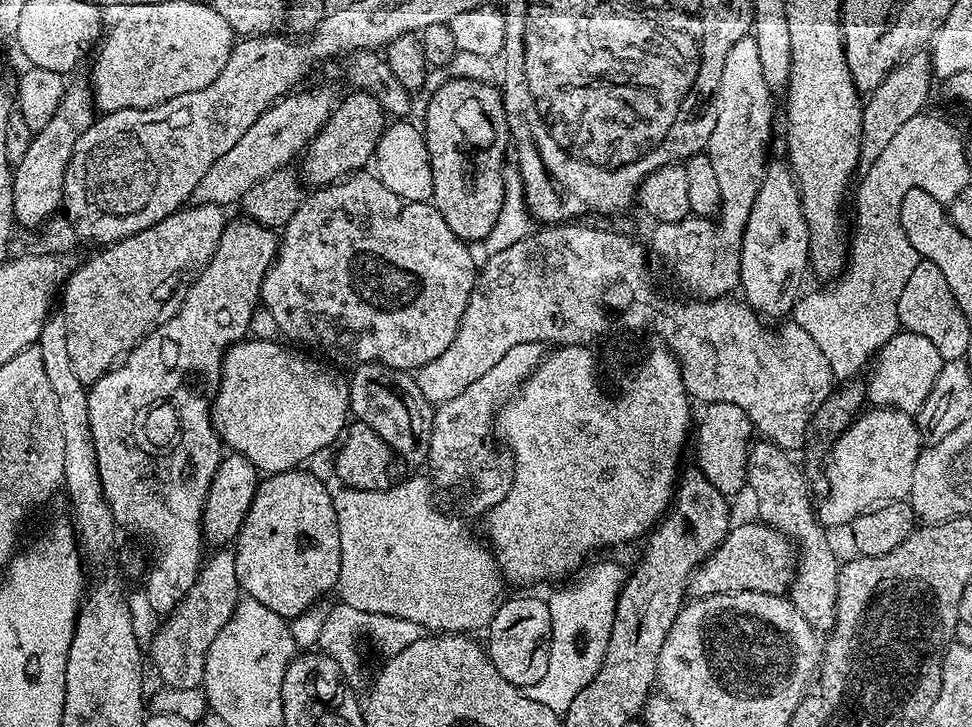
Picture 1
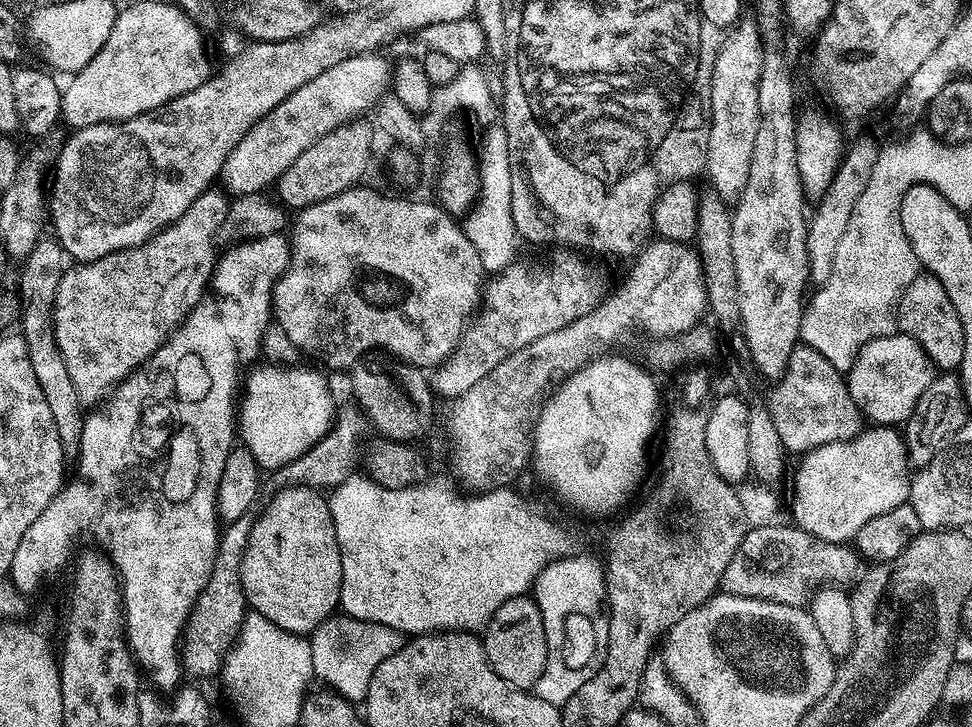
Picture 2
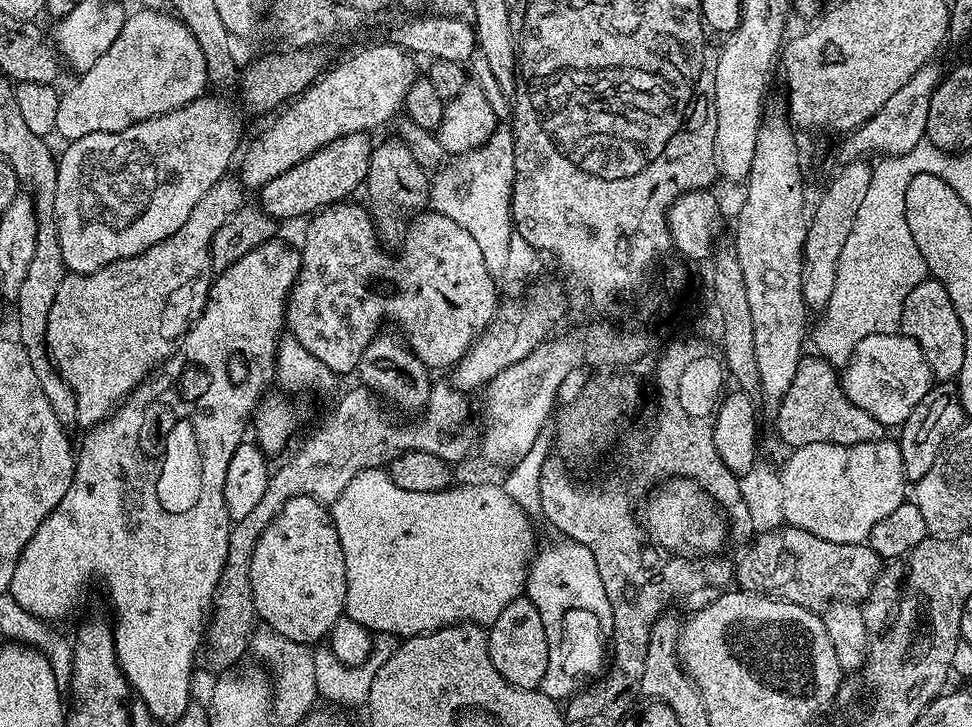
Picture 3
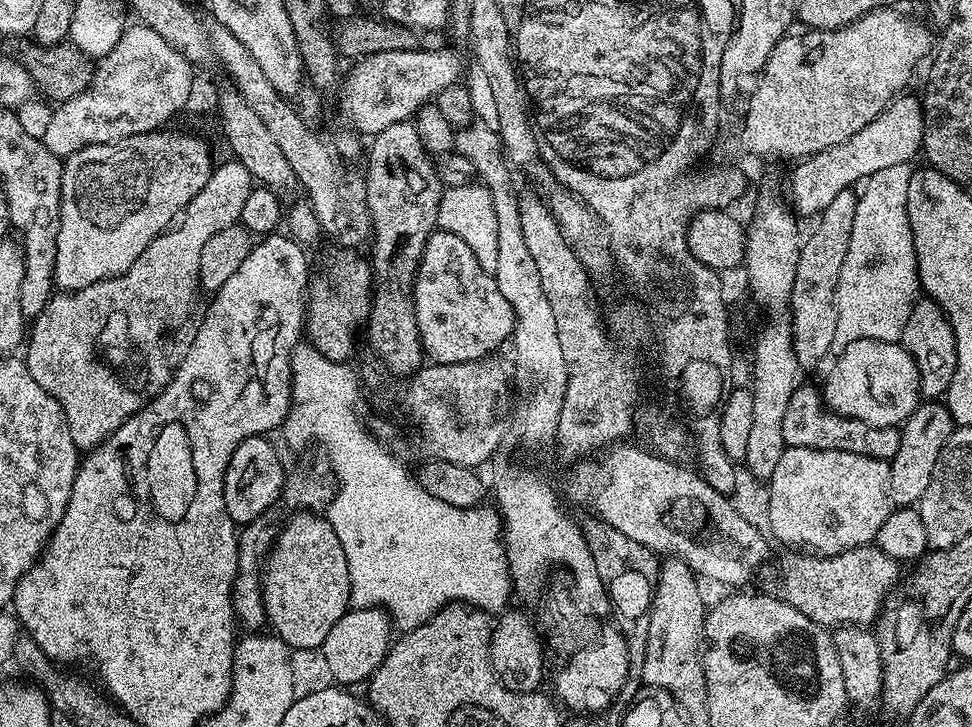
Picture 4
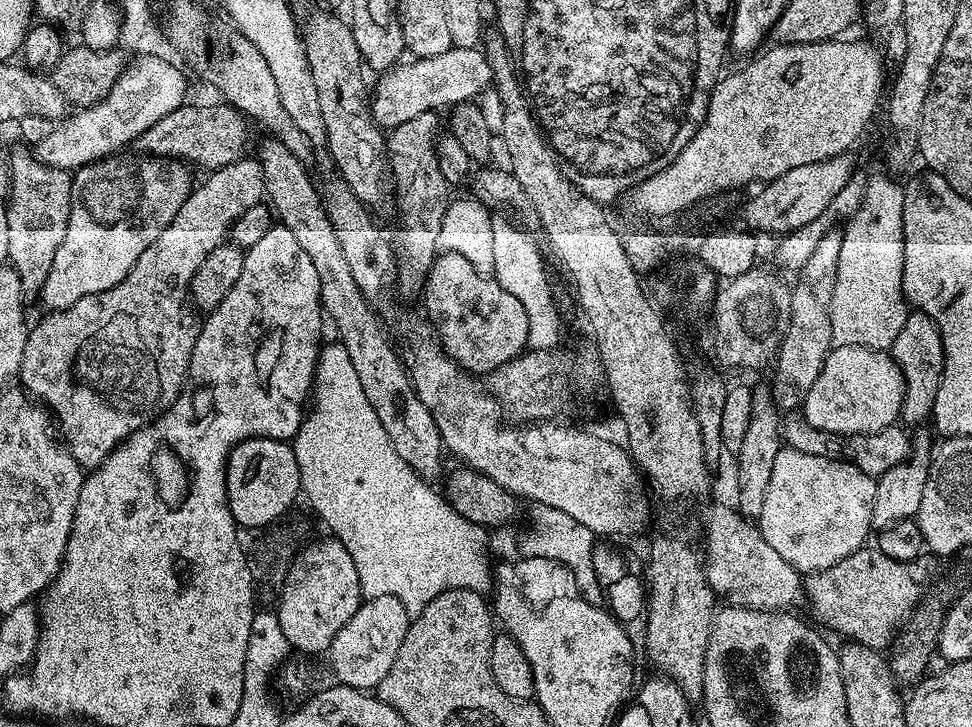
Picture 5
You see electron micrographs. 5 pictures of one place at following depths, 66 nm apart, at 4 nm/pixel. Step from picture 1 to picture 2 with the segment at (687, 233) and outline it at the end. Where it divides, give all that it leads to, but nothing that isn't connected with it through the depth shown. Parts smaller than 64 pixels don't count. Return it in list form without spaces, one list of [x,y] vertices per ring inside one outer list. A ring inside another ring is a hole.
[[[744,22],[728,33],[728,41],[716,59],[714,74],[712,75],[712,125],[710,126],[710,142],[708,143],[708,162],[706,176],[712,179],[711,187],[721,197],[735,197],[744,191],[748,181],[748,171],[751,170],[752,155],[754,154],[754,140],[758,138],[758,122],[760,121],[760,106],[758,82],[762,74],[762,54],[764,43],[760,40],[760,32],[755,23]]]

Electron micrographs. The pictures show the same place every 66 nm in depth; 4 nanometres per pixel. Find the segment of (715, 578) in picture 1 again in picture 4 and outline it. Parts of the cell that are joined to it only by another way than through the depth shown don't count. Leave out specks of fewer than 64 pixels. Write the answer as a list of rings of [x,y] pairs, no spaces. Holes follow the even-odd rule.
[[[875,543],[863,544],[860,548],[851,548],[833,556],[805,554],[800,550],[793,551],[791,554],[793,556],[784,556],[780,560],[780,576],[784,579],[782,599],[785,604],[802,610],[806,618],[825,626],[875,625],[876,617],[884,607],[884,601],[902,580],[901,561],[890,558],[890,554],[876,547]]]

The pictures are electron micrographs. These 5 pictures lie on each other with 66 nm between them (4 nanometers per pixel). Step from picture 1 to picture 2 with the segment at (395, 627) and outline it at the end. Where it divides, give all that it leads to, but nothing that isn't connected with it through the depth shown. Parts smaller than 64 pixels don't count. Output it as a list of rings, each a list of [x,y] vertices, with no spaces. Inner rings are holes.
[[[333,614],[322,621],[309,635],[315,677],[324,680],[333,691],[353,702],[362,702],[368,696],[370,680],[375,670],[402,650],[407,635],[390,626],[358,621],[345,614]]]

